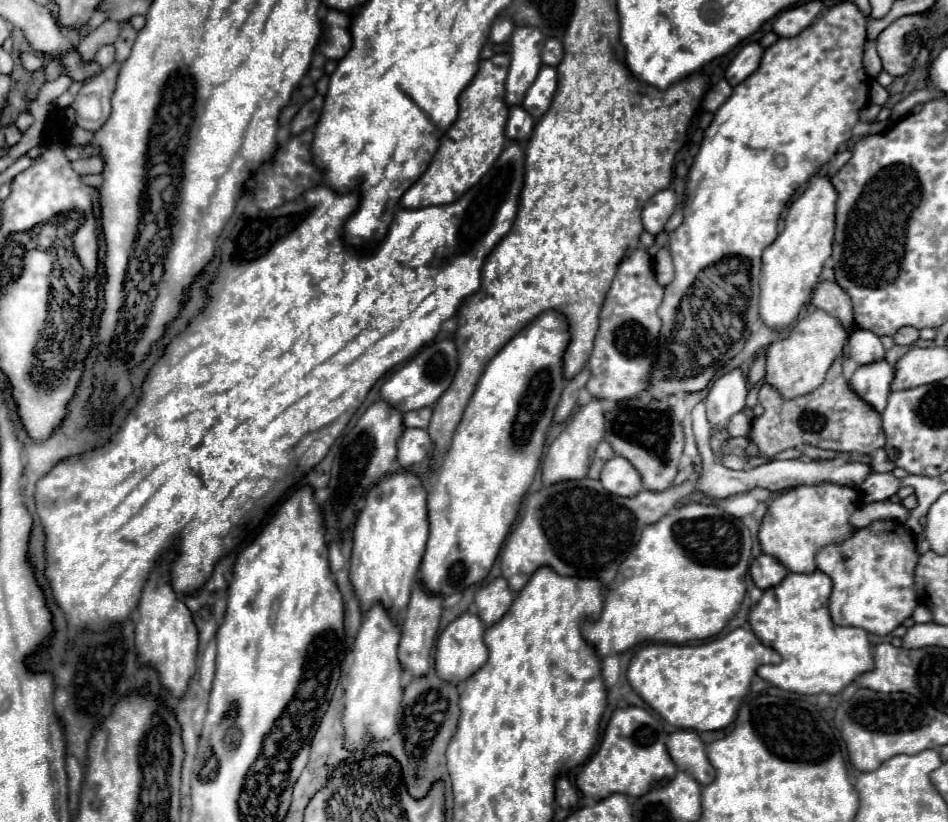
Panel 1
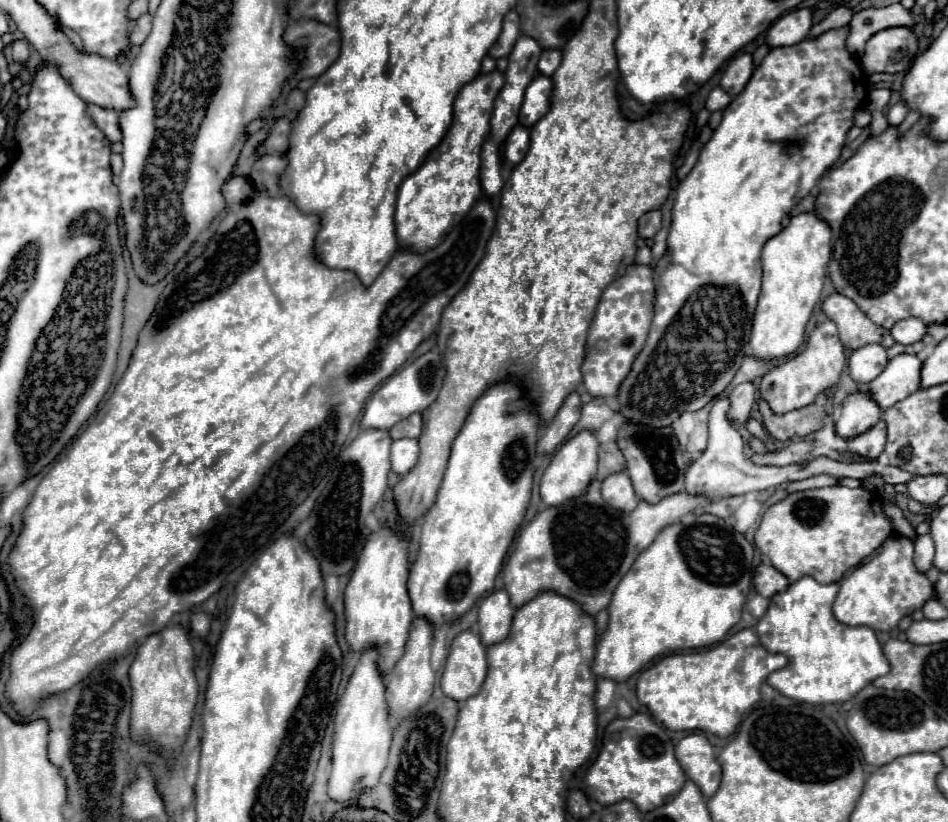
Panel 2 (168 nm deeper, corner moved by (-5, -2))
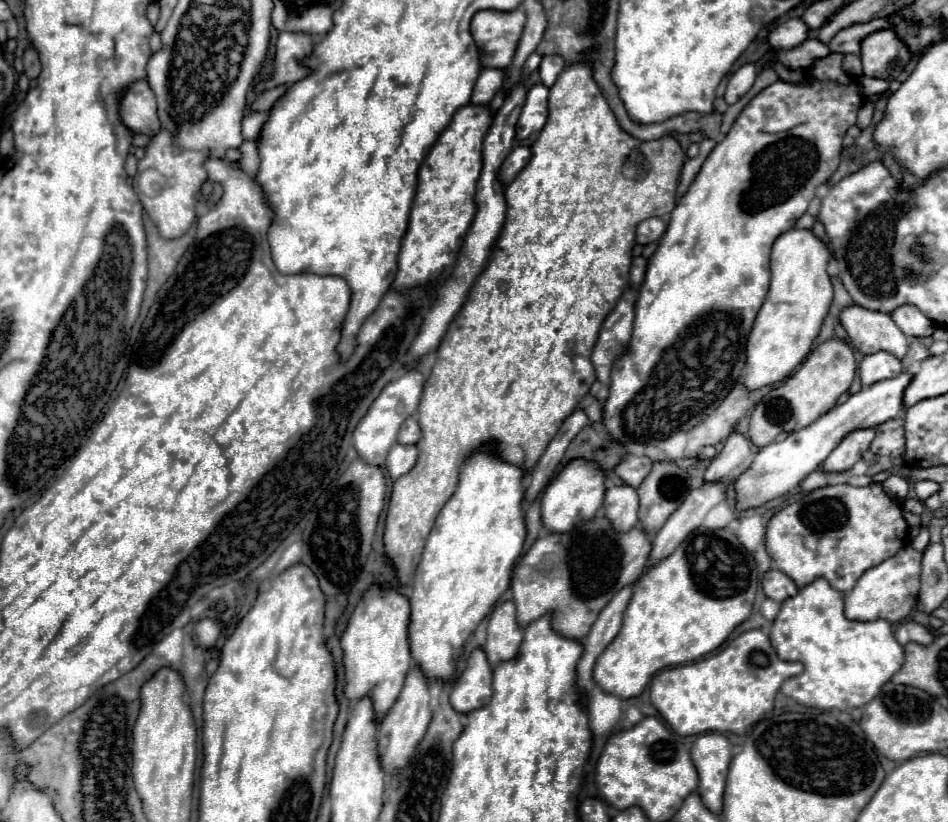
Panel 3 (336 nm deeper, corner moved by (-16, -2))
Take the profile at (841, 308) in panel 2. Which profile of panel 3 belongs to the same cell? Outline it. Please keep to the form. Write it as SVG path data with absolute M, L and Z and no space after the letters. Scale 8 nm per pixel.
M852 305L840 313L840 323L844 325L852 345L864 355L876 351L888 351L898 359L906 355L910 341L886 313Z

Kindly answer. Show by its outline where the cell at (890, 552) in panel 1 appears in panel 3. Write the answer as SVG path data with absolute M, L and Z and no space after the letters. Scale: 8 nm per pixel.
M906 545L894 557L868 569L858 579L854 589L846 593L844 599L846 617L852 621L876 621L876 619L884 619L890 623L904 621L912 613L918 599L920 561L922 561L922 553L916 551L912 545Z

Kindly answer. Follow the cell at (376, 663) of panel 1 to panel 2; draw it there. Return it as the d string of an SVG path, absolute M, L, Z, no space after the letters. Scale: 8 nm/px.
M377 651L361 655L353 677L335 711L335 739L333 739L333 769L329 777L329 799L337 803L351 803L361 793L373 789L385 769L389 747L393 739L393 725L385 707L385 683L377 671Z

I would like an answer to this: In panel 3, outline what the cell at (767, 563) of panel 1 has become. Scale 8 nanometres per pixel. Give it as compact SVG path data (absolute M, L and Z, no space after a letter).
M770 569L770 571L764 575L764 579L762 579L762 589L764 589L766 597L770 597L770 599L774 599L774 601L778 601L778 603L782 603L782 601L786 601L788 597L792 597L792 595L798 593L796 583L794 583L788 575L784 575L782 571L778 571L778 569Z

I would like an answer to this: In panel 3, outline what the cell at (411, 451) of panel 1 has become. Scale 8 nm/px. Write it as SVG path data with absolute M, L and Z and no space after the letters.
M396 443L392 449L394 451L390 451L388 459L386 459L386 471L390 473L390 477L398 479L400 475L406 475L416 465L418 447L416 445L400 445L400 443Z

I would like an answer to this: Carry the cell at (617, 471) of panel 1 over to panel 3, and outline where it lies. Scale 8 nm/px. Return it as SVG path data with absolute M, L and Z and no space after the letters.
M630 485L612 487L604 497L606 517L616 531L628 531L638 523L638 491Z

